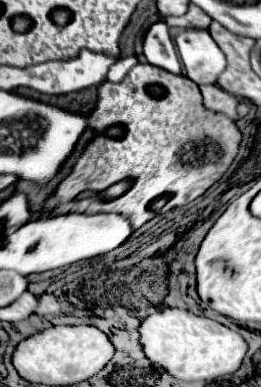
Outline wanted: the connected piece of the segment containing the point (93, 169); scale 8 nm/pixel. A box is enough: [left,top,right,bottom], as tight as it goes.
[39,64,241,230]

